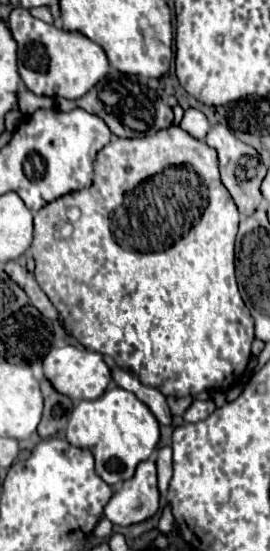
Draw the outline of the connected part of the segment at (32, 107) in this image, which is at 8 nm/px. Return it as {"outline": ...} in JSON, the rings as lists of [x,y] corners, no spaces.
{"outline":[[[21,87],[19,89],[19,109],[23,115],[31,115],[35,113],[37,109],[49,109],[55,105],[55,99],[53,97],[41,97],[41,95],[35,95],[31,91],[27,91],[27,87]]]}

